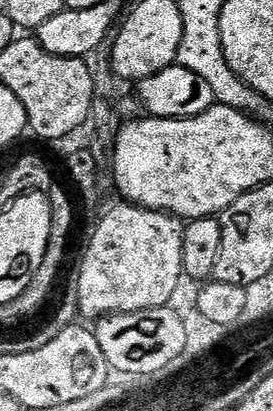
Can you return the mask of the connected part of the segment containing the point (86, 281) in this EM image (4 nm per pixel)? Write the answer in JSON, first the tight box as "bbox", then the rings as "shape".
{"bbox":[75,205,185,320],"shape":[[[120,205],[102,216],[89,242],[81,275],[75,283],[78,311],[92,320],[100,320],[110,314],[130,314],[136,310],[152,310],[154,306],[169,306],[177,285],[183,282],[185,226],[182,219],[158,210],[144,210],[142,206]]]}

